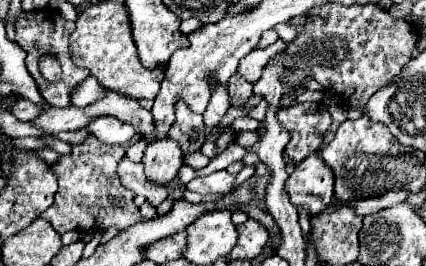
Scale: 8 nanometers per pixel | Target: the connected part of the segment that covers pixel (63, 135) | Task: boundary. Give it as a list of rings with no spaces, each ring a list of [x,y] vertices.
[[[79,129],[76,131],[56,133],[56,135],[50,135],[50,137],[56,137],[56,139],[68,143],[68,145],[76,145],[86,141],[90,137],[90,133],[88,133],[88,129]]]

